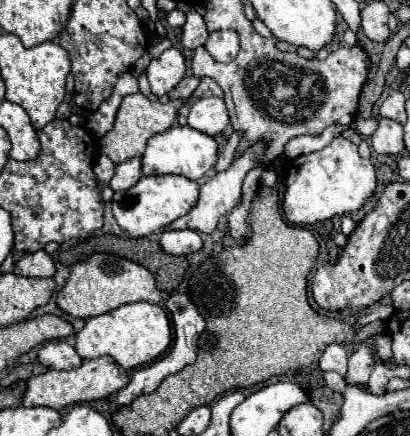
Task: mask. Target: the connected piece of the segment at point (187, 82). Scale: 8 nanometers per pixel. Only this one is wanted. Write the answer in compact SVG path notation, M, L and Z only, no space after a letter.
M189 74L189 76L185 76L171 92L169 92L169 98L181 98L181 100L187 100L191 94L193 94L193 90L199 86L199 82L201 82L201 78L197 78L197 76L193 76L193 74Z

